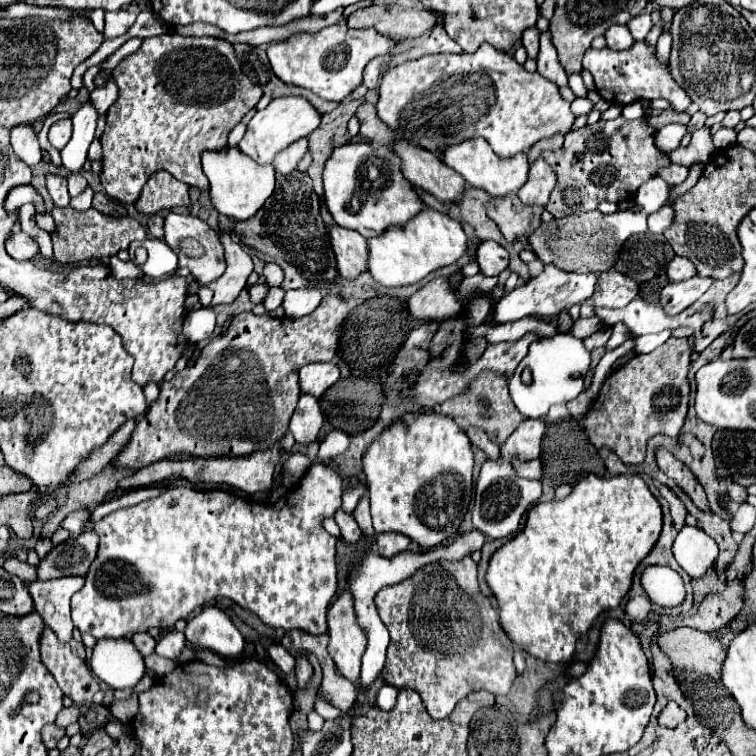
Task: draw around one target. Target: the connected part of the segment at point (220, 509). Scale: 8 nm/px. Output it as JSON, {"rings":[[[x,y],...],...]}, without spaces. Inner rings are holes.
{"rings":[[[318,463],[318,465],[312,465],[308,469],[308,473],[304,475],[304,479],[300,481],[300,485],[296,489],[288,491],[274,505],[262,505],[262,503],[254,503],[254,501],[248,501],[248,499],[240,499],[240,497],[236,497],[228,491],[222,491],[222,489],[196,491],[196,489],[190,489],[190,487],[174,487],[172,491],[166,491],[164,495],[160,495],[156,499],[142,501],[134,507],[118,509],[118,511],[114,511],[114,513],[110,513],[104,519],[94,523],[94,531],[100,535],[100,547],[98,547],[98,555],[96,555],[94,563],[90,565],[84,587],[72,597],[74,627],[78,627],[82,633],[90,633],[96,639],[102,639],[102,637],[132,637],[134,633],[148,631],[150,627],[172,627],[178,619],[190,617],[204,603],[208,603],[216,597],[228,597],[234,603],[238,603],[240,607],[256,613],[262,619],[262,623],[266,623],[268,627],[280,627],[286,633],[294,631],[294,629],[300,629],[300,631],[306,631],[306,633],[312,633],[312,635],[326,633],[328,631],[326,611],[328,611],[328,605],[332,603],[332,599],[336,595],[336,563],[334,563],[336,537],[332,537],[322,527],[322,519],[334,515],[334,511],[340,507],[340,497],[342,497],[342,477],[334,469],[330,469],[328,465]]]}

